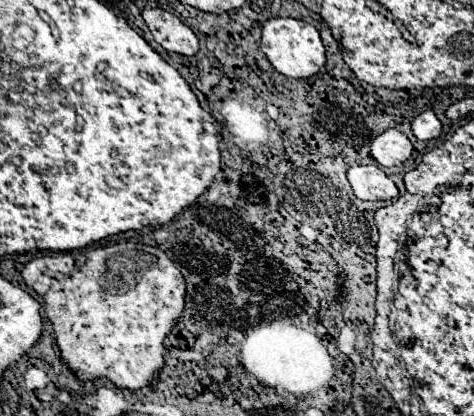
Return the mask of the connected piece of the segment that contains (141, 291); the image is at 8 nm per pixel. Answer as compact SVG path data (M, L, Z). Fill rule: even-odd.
M114 244L30 260L22 270L24 282L44 300L46 316L54 326L60 358L82 382L106 378L116 388L140 390L150 386L164 368L164 338L184 312L186 282L168 254L146 244Z

